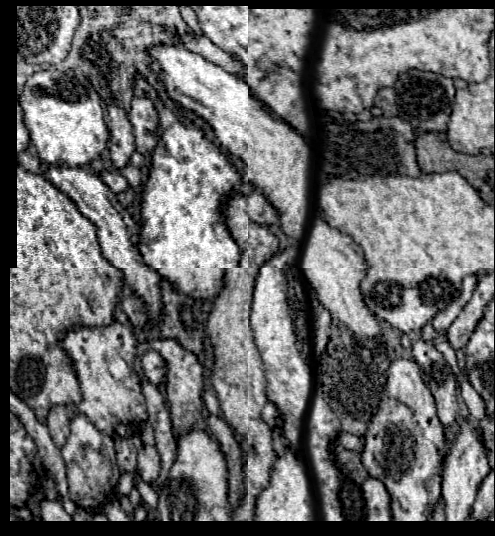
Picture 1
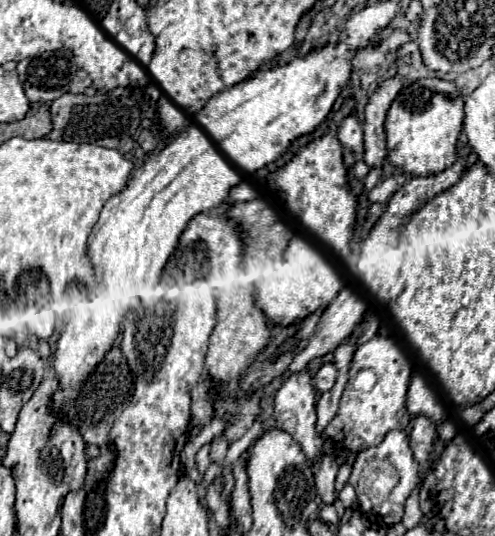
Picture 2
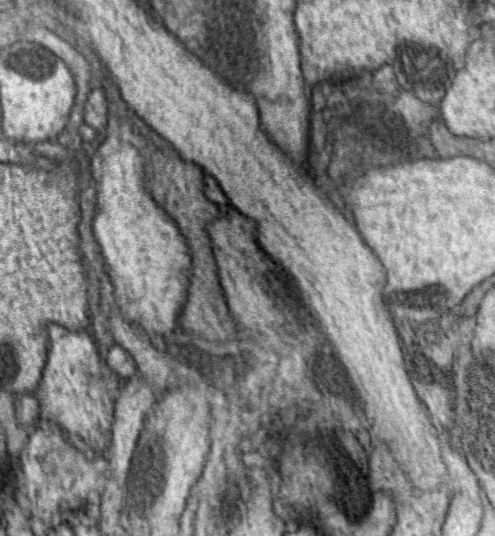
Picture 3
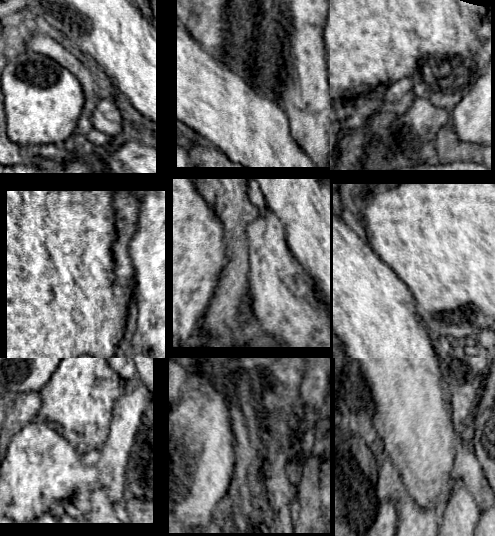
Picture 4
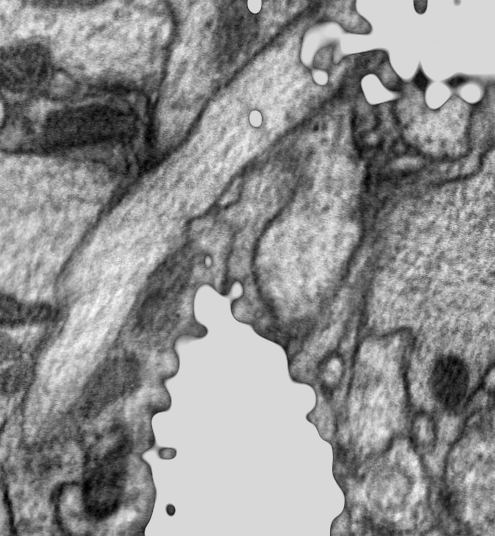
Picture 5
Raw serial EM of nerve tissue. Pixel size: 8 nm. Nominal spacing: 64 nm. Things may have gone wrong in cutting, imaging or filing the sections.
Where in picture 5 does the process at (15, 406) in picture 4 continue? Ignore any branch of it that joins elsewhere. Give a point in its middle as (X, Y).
(422, 434)

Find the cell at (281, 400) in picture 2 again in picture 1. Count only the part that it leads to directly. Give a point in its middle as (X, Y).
(184, 384)

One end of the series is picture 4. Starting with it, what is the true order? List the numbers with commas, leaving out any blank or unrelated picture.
4, 3, 5, 2, 1

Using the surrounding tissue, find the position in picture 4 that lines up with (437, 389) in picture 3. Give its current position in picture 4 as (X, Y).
(468, 390)

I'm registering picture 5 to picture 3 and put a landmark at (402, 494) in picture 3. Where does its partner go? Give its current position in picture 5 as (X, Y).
(52, 487)

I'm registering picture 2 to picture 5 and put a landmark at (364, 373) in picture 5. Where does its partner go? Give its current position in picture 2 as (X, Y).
(361, 377)

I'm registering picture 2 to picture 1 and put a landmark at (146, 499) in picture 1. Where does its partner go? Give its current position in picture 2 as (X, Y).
(326, 501)

